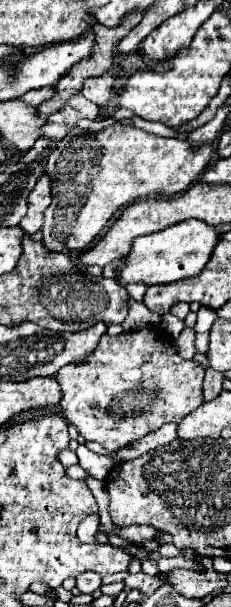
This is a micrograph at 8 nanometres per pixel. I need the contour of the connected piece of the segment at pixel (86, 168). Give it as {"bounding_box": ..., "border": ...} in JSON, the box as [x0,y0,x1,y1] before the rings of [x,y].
{"bounding_box":[42,124,212,252],"border":[[[114,124],[92,136],[82,136],[82,132],[78,132],[76,128],[72,134],[56,142],[46,162],[46,172],[52,178],[52,206],[48,206],[44,214],[44,226],[42,226],[44,248],[50,252],[84,250],[120,208],[136,200],[162,198],[162,196],[170,198],[184,192],[190,184],[194,184],[200,178],[210,158],[212,158],[210,144],[202,146],[200,150],[192,150],[186,138],[160,138],[124,124]]]}

